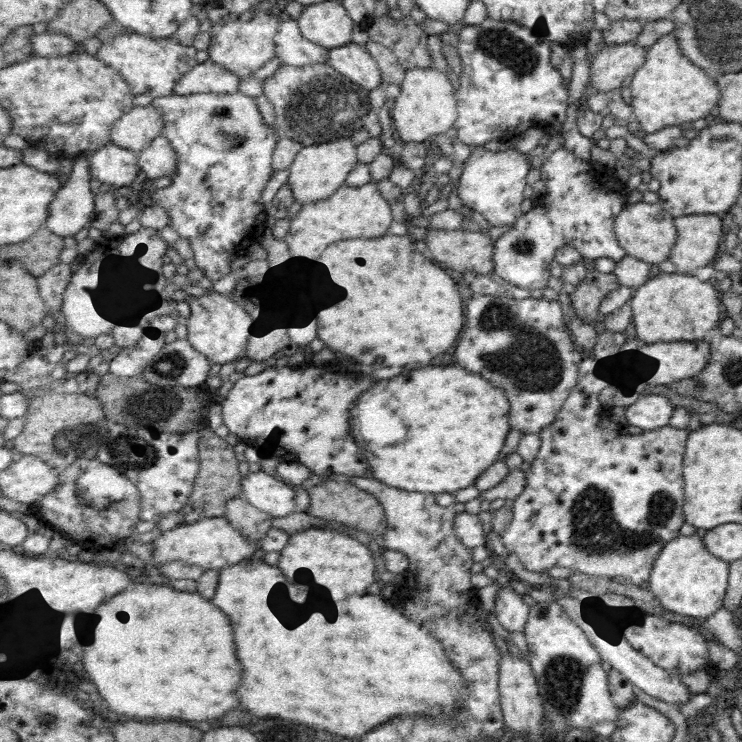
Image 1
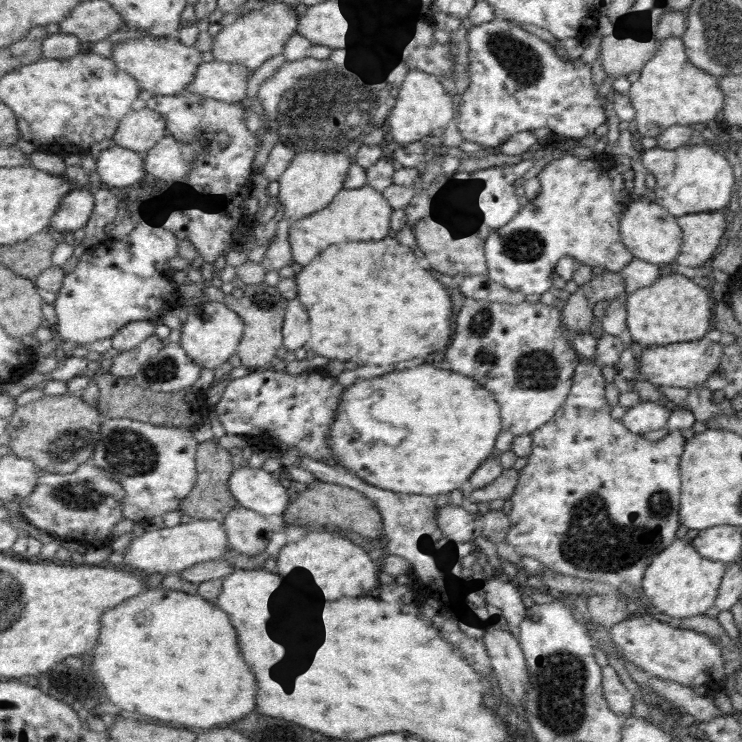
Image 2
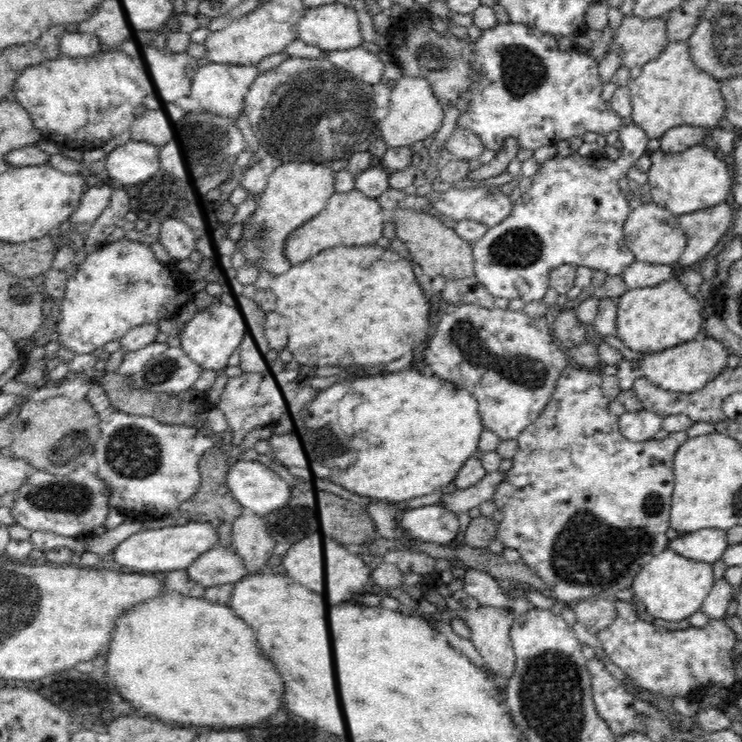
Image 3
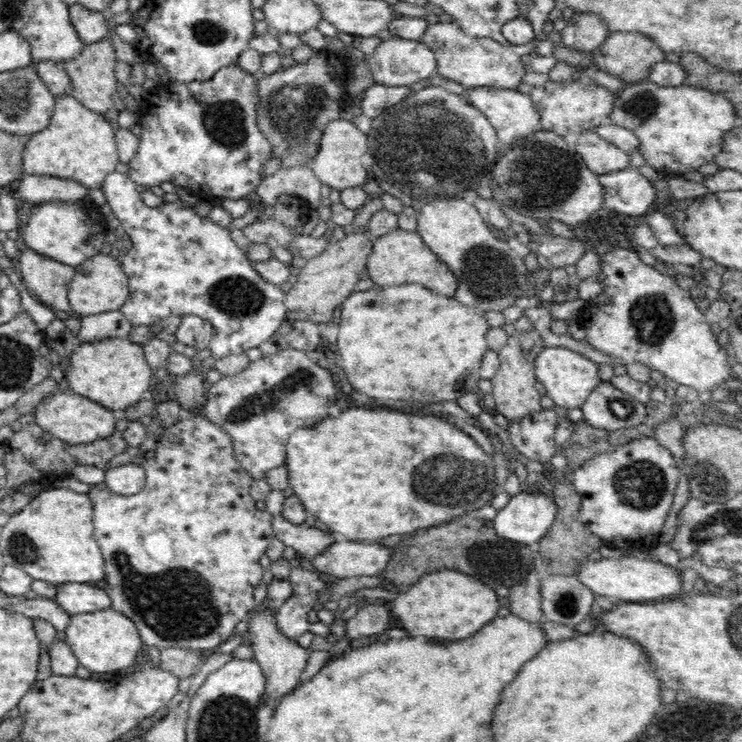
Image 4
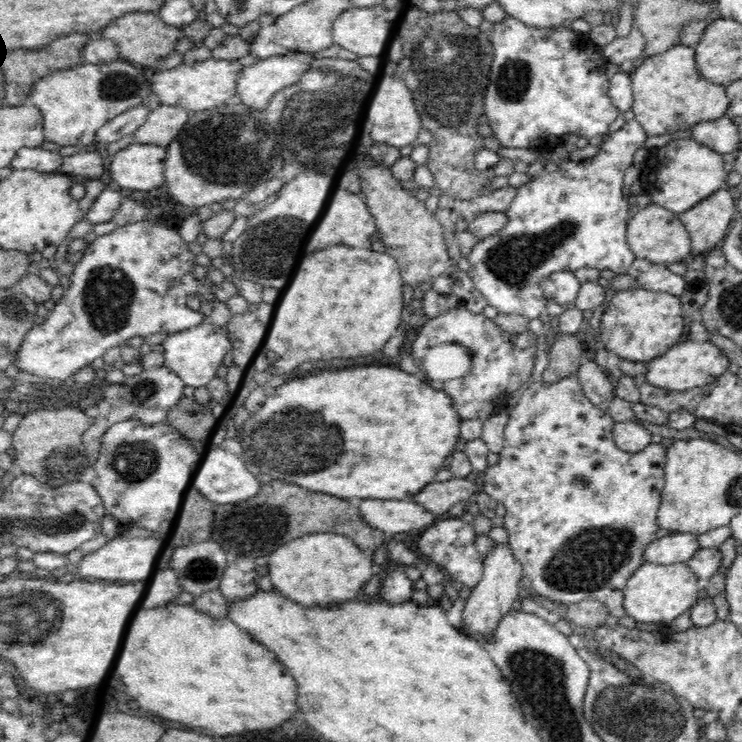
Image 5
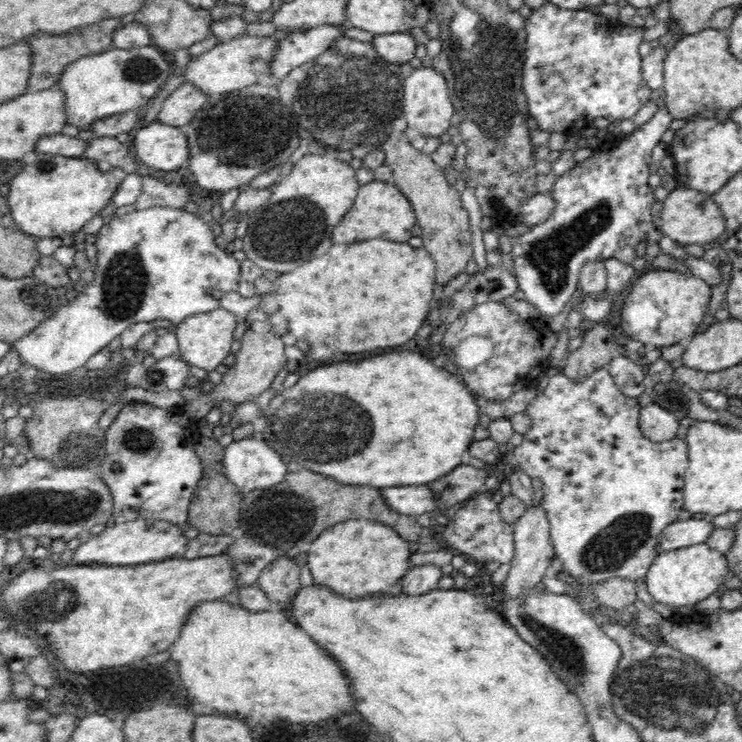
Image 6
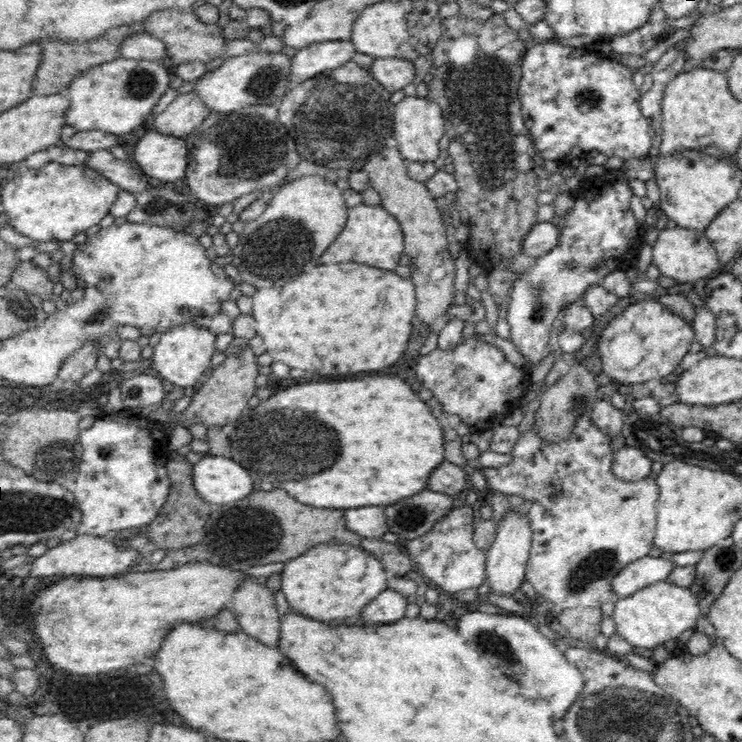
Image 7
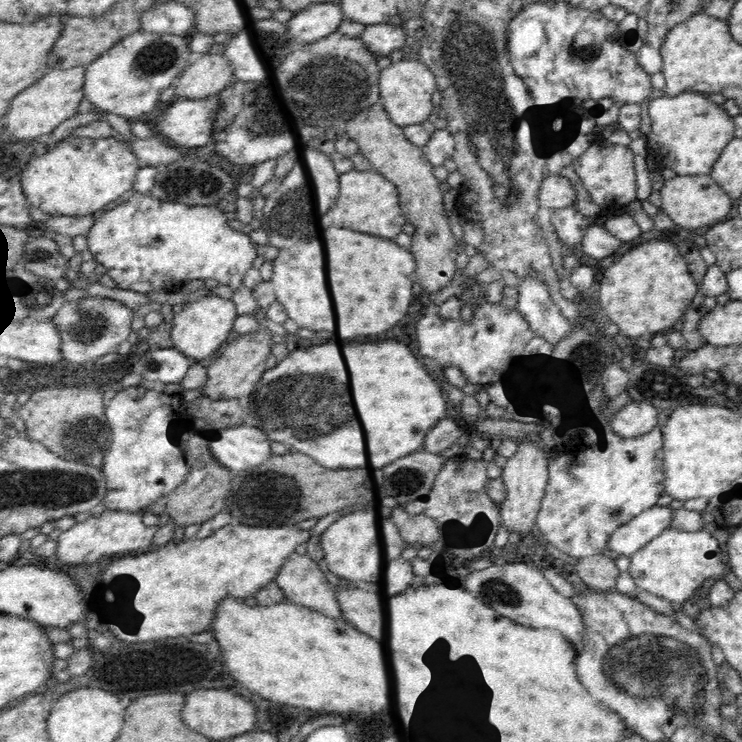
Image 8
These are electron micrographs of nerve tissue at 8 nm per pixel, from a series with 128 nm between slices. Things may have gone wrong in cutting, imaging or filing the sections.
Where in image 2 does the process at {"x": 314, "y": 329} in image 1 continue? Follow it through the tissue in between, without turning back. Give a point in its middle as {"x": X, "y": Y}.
{"x": 298, "y": 325}

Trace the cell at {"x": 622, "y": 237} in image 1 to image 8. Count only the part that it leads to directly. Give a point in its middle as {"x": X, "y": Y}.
{"x": 694, "y": 202}

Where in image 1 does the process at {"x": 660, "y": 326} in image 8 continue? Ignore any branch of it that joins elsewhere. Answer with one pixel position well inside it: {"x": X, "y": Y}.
{"x": 675, "y": 307}

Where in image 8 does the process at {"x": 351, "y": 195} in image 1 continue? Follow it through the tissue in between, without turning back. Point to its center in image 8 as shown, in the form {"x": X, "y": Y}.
{"x": 371, "y": 202}

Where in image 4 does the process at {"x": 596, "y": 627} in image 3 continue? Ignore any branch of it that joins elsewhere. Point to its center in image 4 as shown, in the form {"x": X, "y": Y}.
{"x": 175, "y": 661}

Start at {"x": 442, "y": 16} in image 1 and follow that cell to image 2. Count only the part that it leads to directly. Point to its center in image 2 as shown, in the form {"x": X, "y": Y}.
{"x": 458, "y": 0}

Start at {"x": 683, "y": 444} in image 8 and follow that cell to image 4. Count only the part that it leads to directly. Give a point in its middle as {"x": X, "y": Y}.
{"x": 50, "y": 538}

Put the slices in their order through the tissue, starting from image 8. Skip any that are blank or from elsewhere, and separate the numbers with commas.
8, 7, 6, 5, 4, 3, 2, 1

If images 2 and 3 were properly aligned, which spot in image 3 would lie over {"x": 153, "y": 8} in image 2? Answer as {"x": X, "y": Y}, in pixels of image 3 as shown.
{"x": 141, "y": 11}

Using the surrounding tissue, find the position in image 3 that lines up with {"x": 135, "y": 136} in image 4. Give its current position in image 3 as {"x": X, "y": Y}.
{"x": 613, "y": 88}

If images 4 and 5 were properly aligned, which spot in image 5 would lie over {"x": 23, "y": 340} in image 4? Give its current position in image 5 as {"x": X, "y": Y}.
{"x": 732, "y": 284}

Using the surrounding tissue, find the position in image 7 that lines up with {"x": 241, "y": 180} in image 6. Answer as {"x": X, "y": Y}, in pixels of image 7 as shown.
{"x": 233, "y": 194}

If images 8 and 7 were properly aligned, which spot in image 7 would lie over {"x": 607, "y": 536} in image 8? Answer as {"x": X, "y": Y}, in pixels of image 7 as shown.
{"x": 589, "y": 586}

